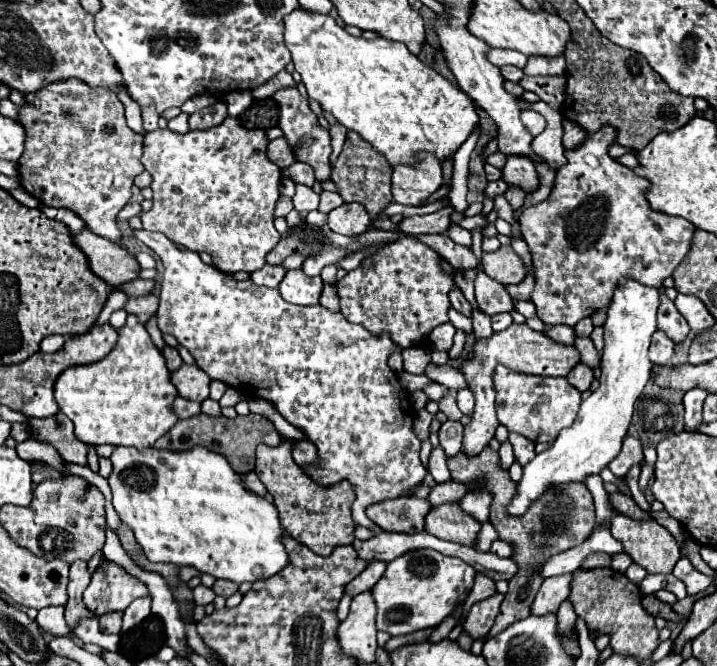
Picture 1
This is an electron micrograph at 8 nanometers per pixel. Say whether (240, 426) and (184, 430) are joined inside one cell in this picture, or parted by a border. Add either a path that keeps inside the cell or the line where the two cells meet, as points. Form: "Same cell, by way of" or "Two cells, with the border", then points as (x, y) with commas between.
Same cell, by way of (213, 435)

